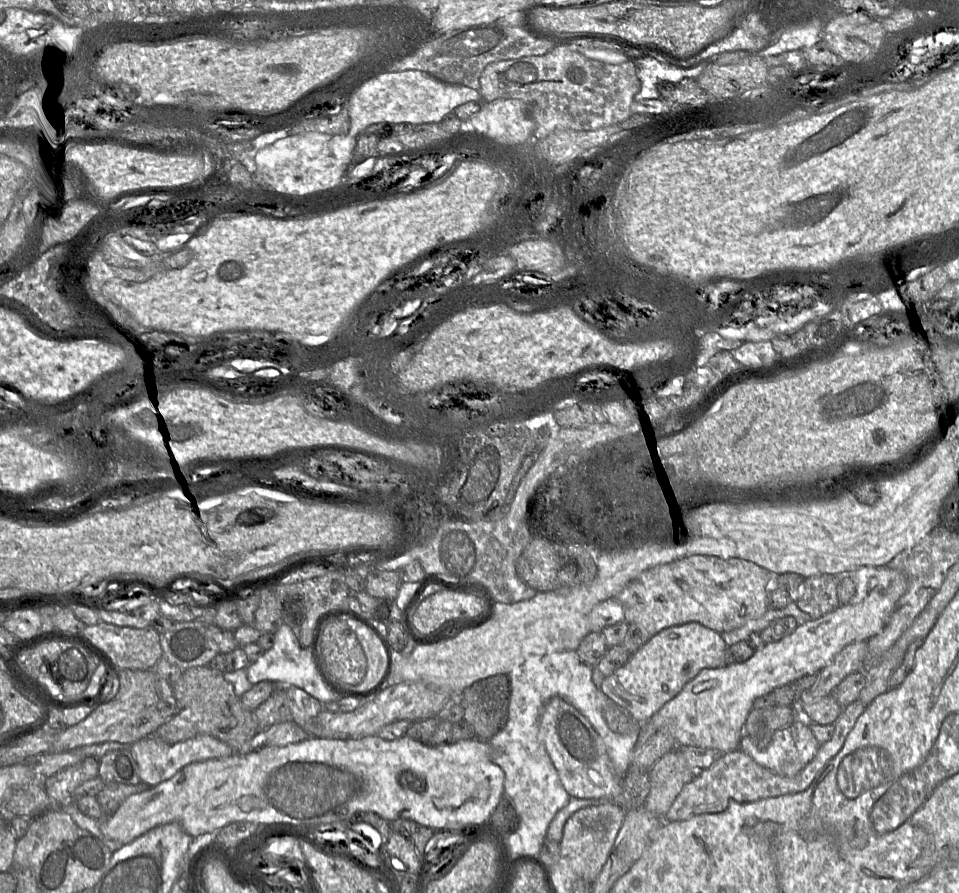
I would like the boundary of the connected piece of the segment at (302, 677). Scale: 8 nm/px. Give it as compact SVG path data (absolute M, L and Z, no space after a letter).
M285 623L274 633L273 646L255 662L250 663L246 670L248 680L253 685L261 681L270 681L276 686L295 686L304 690L323 705L339 699L339 696L322 681L316 671L310 652L299 644L292 629Z

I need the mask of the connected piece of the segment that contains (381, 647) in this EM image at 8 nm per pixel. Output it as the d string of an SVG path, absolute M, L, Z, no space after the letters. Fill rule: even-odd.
M349 621L354 629L366 655L367 672L363 681L354 688L367 690L380 682L390 665L390 656L387 647L379 637L365 625Z

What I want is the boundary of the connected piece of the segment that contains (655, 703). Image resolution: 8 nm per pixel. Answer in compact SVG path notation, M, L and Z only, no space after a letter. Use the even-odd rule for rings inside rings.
M697 622L663 629L637 650L624 666L605 677L600 691L636 722L643 724L677 696L702 669L724 665L727 648L720 633Z

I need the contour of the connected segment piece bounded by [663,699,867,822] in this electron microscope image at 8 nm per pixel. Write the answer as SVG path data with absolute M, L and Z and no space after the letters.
M858 699L844 707L834 724L834 732L830 740L820 745L814 758L793 777L777 775L757 764L748 754L740 750L725 753L711 767L697 771L697 775L683 787L665 813L663 821L676 822L701 814L720 813L727 809L731 802L750 803L806 790L826 764L841 750L846 737L866 707Z

